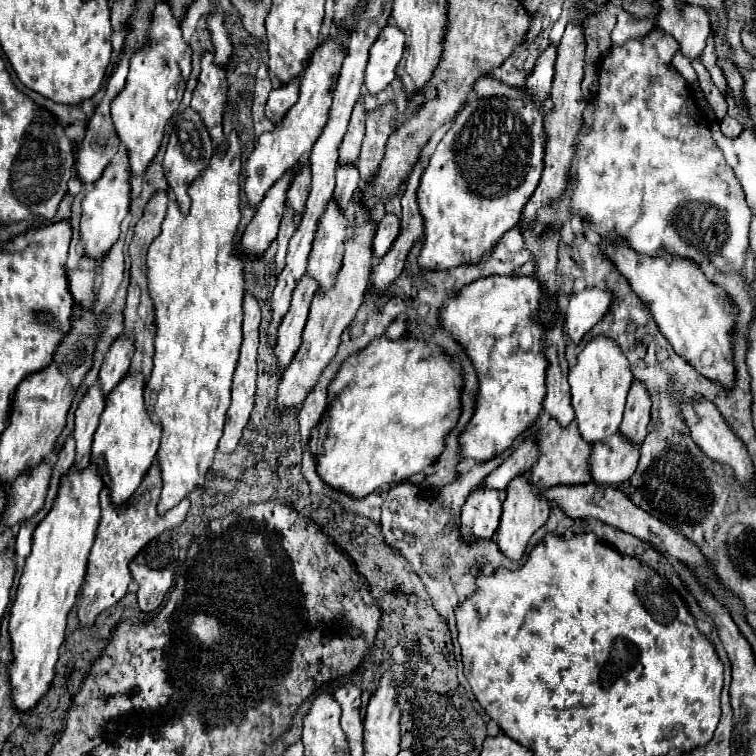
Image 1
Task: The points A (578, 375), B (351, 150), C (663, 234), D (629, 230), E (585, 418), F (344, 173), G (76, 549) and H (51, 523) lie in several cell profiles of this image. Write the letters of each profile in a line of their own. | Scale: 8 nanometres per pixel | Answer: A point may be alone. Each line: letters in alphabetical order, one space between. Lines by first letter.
A E
B
C D
F
G H

